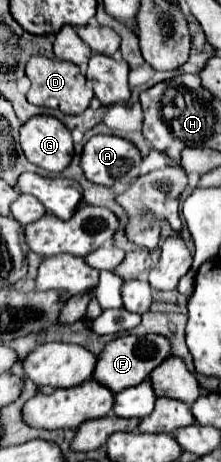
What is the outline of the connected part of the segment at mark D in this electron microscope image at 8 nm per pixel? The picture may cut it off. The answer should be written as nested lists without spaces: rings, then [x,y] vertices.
[[[32,56],[26,64],[26,76],[30,78],[32,86],[28,90],[28,102],[36,106],[46,106],[60,110],[64,114],[82,114],[90,100],[94,98],[90,86],[86,84],[86,78],[82,74],[82,68],[64,60],[50,60],[46,56]]]

